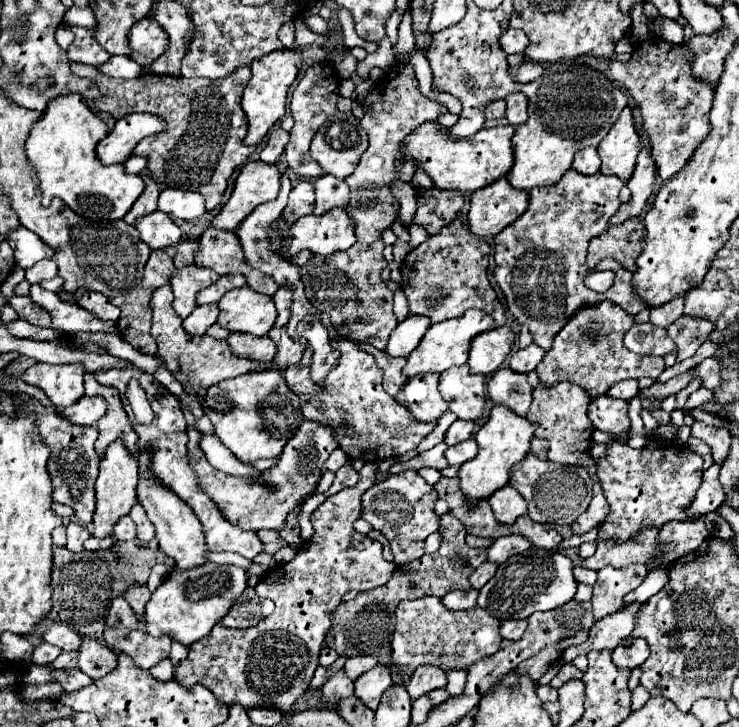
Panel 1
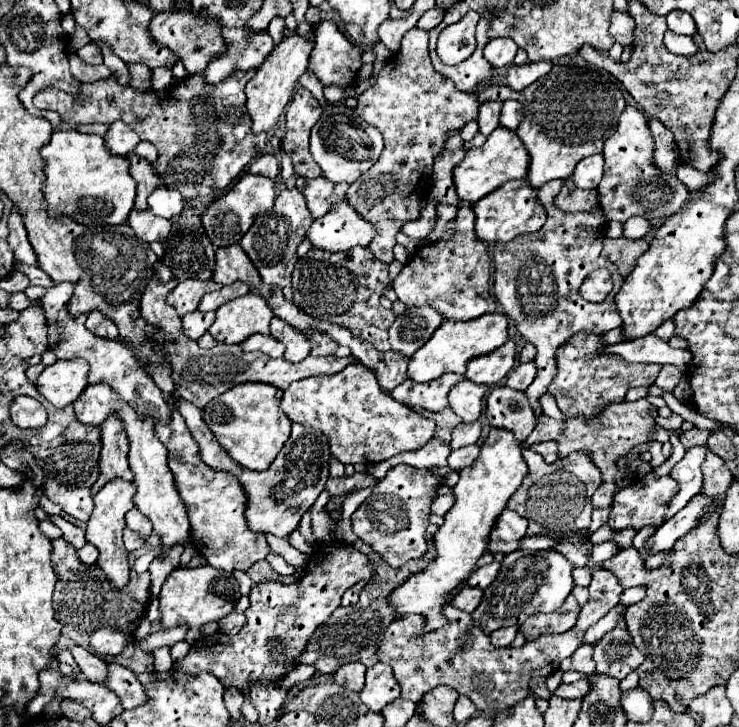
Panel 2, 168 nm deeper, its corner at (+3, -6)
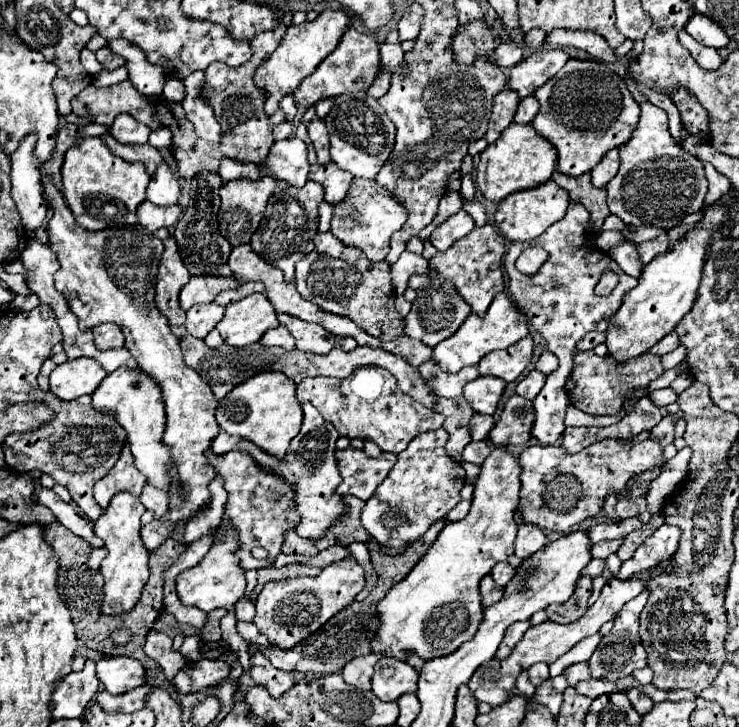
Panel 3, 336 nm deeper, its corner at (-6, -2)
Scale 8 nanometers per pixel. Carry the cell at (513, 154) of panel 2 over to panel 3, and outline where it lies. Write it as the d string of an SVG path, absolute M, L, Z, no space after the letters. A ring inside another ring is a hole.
M511 124L499 138L497 142L489 144L481 152L481 160L475 168L475 186L479 192L491 200L491 202L501 202L513 192L527 190L541 186L551 178L551 174L557 170L557 150L555 146L545 140L541 134L535 132L531 124Z

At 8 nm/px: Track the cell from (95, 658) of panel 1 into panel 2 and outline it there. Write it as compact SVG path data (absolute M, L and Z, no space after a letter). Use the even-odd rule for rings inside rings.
M114 662L108 664L108 674L102 686L112 690L122 700L124 708L134 708L134 706L140 706L140 702L146 702L144 700L146 692L142 690L142 684L138 682L136 674L120 664L114 664Z

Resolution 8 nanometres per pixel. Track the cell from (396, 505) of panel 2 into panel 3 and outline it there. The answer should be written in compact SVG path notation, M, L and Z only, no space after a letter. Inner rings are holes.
M443 428L413 438L397 456L397 464L391 468L389 476L365 502L361 522L381 546L403 548L417 542L433 522L445 518L461 500L459 492L465 486L465 470L445 454L447 438L449 434Z

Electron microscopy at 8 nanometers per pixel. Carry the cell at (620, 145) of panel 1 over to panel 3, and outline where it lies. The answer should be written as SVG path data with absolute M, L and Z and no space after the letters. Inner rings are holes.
M641 102L639 124L619 152L621 168L607 184L607 204L611 214L619 216L627 226L655 226L671 230L687 214L703 208L703 198L707 194L703 162L683 152L683 148L671 138L665 110L651 106L651 102Z

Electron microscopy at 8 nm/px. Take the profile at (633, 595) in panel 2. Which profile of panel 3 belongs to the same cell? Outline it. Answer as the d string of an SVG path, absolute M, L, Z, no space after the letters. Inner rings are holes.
M645 590L643 594L639 594L637 598L633 598L631 602L627 602L621 612L615 618L615 626L613 630L601 638L599 646L595 648L593 656L589 658L589 668L591 668L591 678L603 678L603 680L619 680L623 676L629 676L633 670L637 668L645 668L647 666L647 654L639 642L639 614L645 606L649 598L649 592Z

